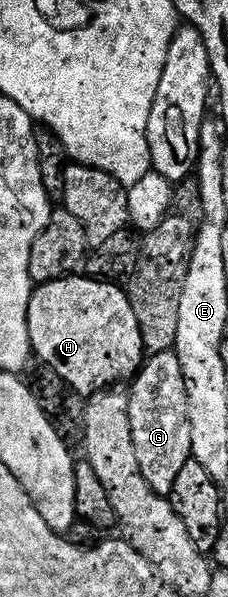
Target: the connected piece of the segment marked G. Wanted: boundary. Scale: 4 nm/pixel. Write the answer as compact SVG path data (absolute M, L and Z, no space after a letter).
M174 350L150 356L142 364L128 388L130 401L131 438L135 445L139 467L147 485L155 494L172 496L175 481L183 465L193 457L191 445L191 413L186 379Z

